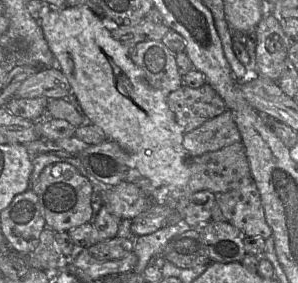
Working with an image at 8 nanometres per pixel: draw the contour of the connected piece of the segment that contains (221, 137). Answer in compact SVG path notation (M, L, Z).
M230 110L186 132L184 147L192 155L202 155L241 141L241 135Z

